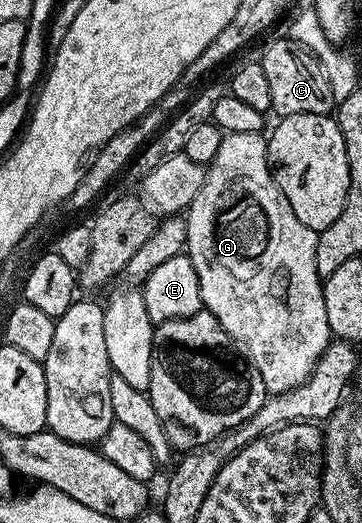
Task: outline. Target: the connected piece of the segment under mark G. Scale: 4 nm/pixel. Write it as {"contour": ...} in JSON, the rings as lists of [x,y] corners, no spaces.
{"contour":[[[262,133],[223,134],[220,153],[216,153],[216,157],[206,167],[204,185],[200,185],[200,193],[196,193],[196,197],[191,201],[184,215],[188,229],[185,254],[190,256],[192,265],[196,265],[196,277],[200,277],[200,297],[203,308],[214,314],[216,321],[220,321],[223,329],[241,348],[250,364],[260,373],[267,392],[270,395],[285,395],[287,391],[296,389],[304,383],[312,374],[315,365],[321,361],[322,354],[332,341],[332,336],[328,325],[328,309],[324,309],[323,280],[319,279],[316,269],[317,234],[312,229],[308,229],[308,225],[301,223],[296,213],[292,213],[292,205],[288,205],[288,197],[284,197],[281,189],[276,185],[274,175],[270,171],[270,158],[266,156],[267,142],[267,136]]]}

